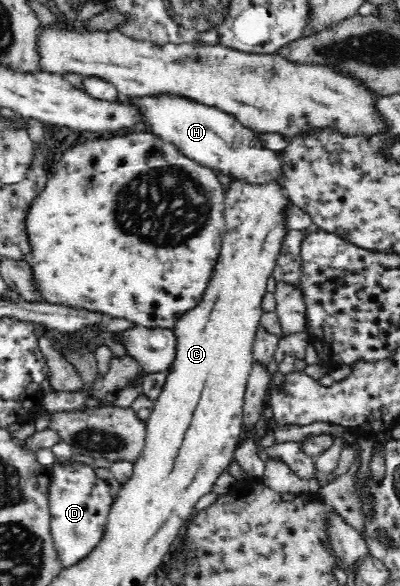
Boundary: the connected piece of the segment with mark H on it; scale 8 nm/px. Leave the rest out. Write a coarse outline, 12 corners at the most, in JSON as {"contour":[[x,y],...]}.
{"contour":[[164,92],[127,100],[151,132],[251,182],[280,155],[219,107]]}

